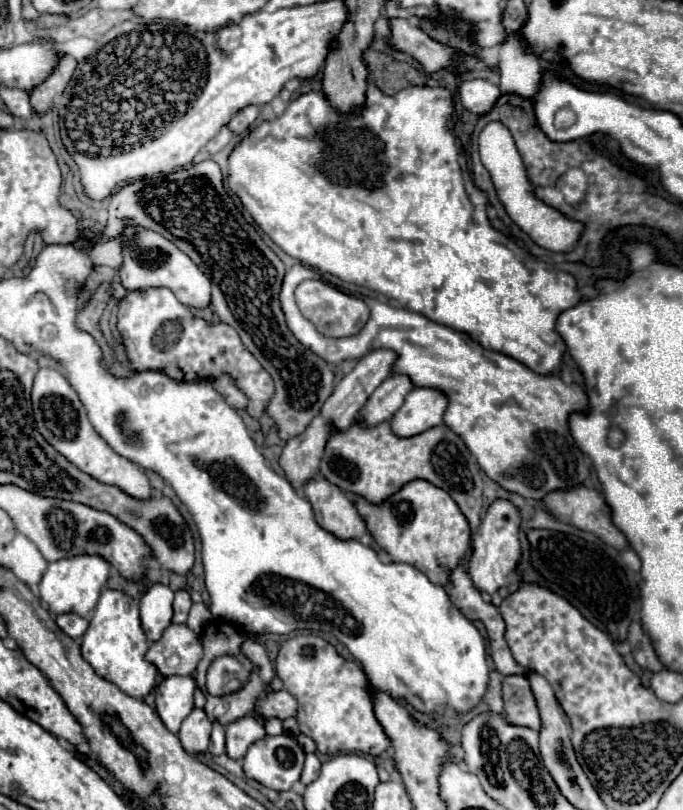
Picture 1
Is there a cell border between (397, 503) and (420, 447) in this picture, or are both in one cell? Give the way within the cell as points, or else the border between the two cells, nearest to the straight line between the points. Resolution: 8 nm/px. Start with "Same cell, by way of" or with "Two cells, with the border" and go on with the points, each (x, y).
Two cells, with the border (370, 501), (373, 503), (386, 501), (386, 498), (392, 496), (394, 492), (401, 490), (402, 486), (417, 479), (432, 482), (434, 486)

